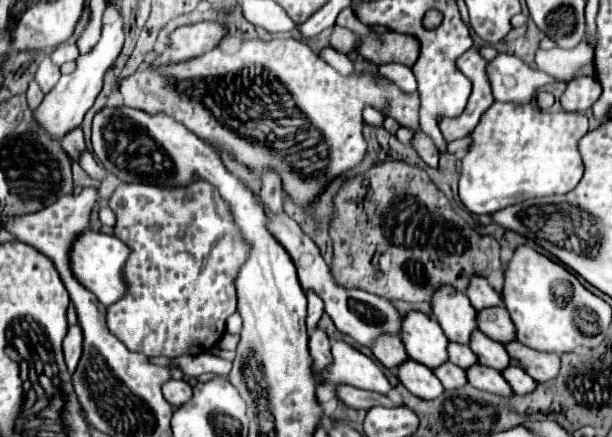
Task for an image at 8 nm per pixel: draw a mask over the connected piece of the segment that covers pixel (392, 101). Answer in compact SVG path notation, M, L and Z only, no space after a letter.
M252 39L244 41L234 53L222 53L216 47L182 63L142 63L130 77L120 81L120 93L126 107L148 113L162 111L174 117L200 139L216 143L234 153L240 163L248 165L258 175L262 175L264 167L276 169L282 177L284 193L290 195L300 207L312 207L314 199L322 193L322 187L326 187L342 171L352 169L362 161L366 153L362 109L366 105L372 105L378 111L388 109L390 117L394 117L400 125L418 131L418 93L406 95L378 73L352 73L350 77L344 77L322 57L318 57L306 43L296 39Z

